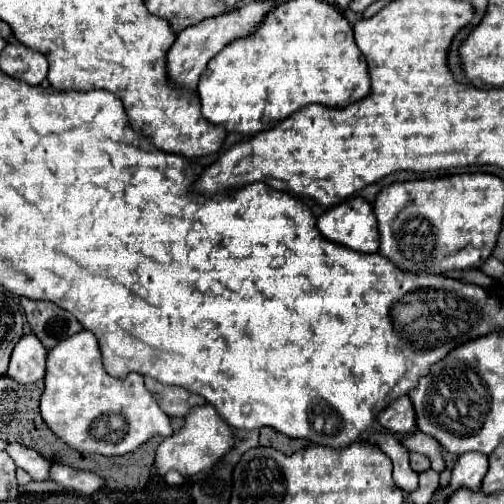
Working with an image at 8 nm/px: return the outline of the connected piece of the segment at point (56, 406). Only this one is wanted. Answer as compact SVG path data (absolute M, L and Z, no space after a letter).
M81 330L71 338L59 342L47 356L47 374L45 374L45 390L41 394L41 416L47 426L71 448L79 452L95 452L103 456L119 456L127 452L135 452L149 438L161 434L171 436L171 418L159 408L155 396L145 388L141 374L129 374L125 380L113 378L105 372L101 350L95 334Z

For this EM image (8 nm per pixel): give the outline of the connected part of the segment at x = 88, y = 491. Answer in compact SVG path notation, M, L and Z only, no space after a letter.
M53 464L51 480L59 482L61 486L71 488L83 496L91 496L105 486L103 476L99 476L95 472L87 472L87 470L75 470L75 468L65 466L65 464Z

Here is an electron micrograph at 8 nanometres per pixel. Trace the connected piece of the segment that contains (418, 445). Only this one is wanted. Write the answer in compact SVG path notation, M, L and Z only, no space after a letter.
M415 432L415 434L409 434L409 436L401 436L401 444L409 450L409 452L421 452L425 454L427 458L431 458L431 468L435 472L443 472L445 470L445 462L441 458L441 446L435 438L423 434L423 432Z

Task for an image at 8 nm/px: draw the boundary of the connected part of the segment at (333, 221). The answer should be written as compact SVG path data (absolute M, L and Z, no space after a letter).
M363 198L345 200L317 220L319 232L335 244L357 252L379 250L379 230L373 208Z

